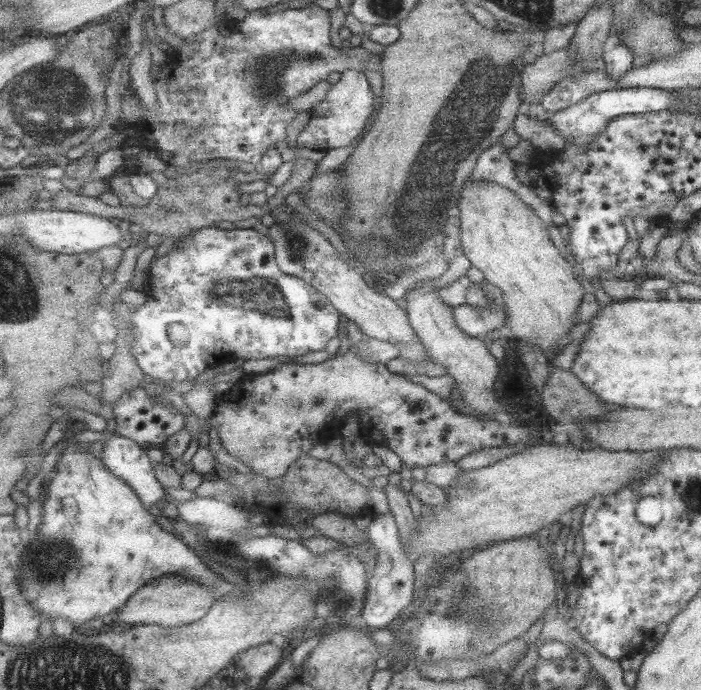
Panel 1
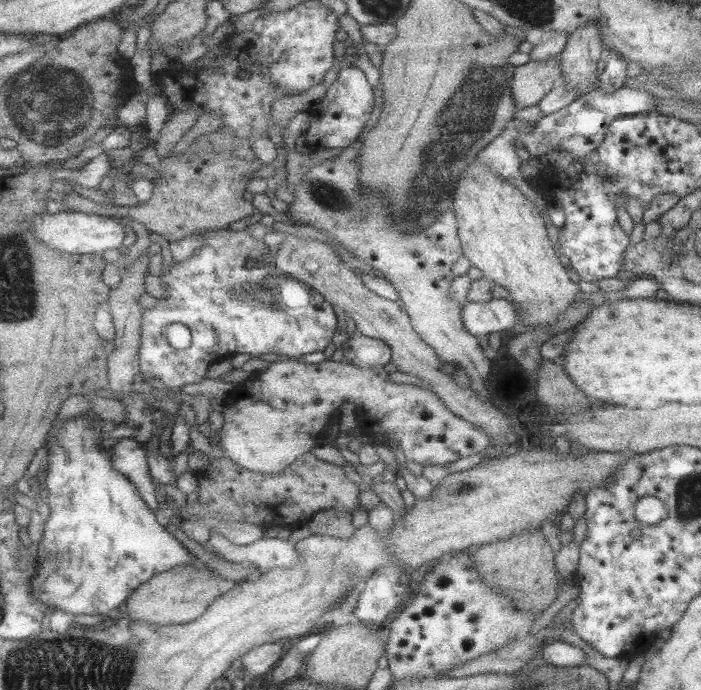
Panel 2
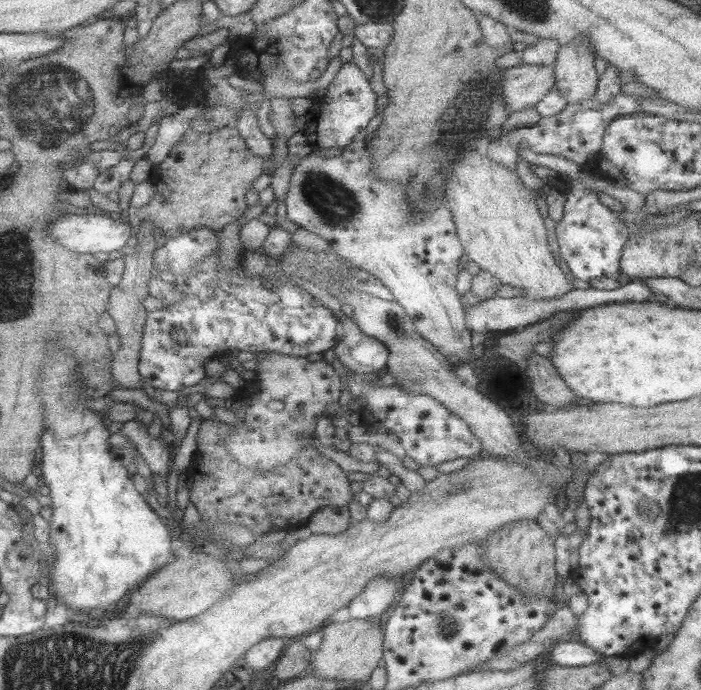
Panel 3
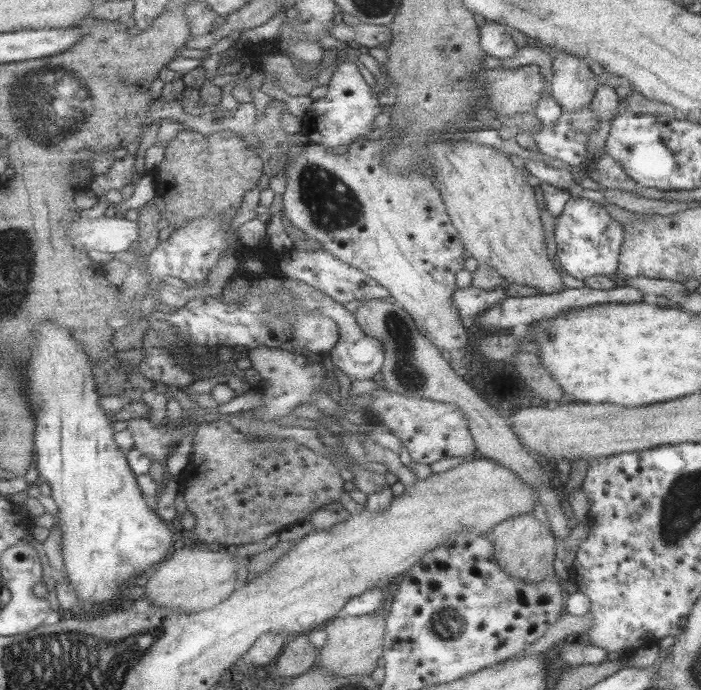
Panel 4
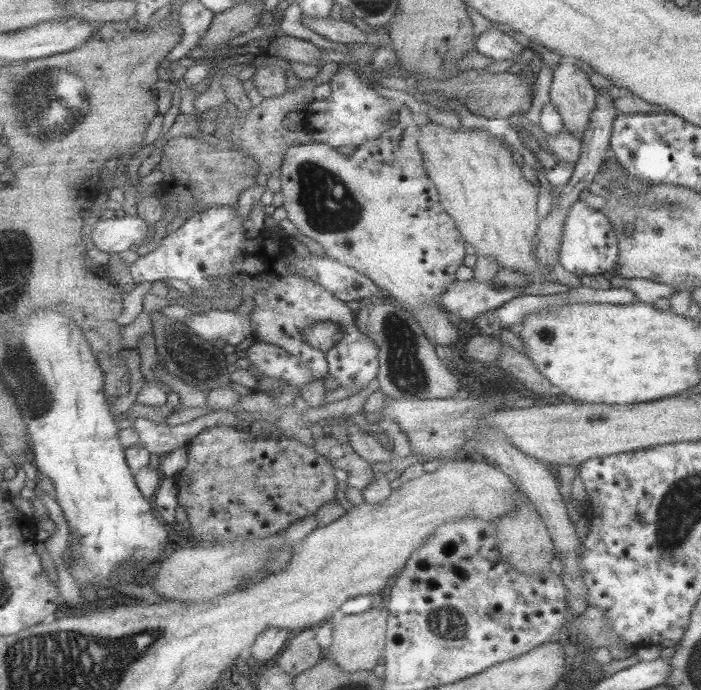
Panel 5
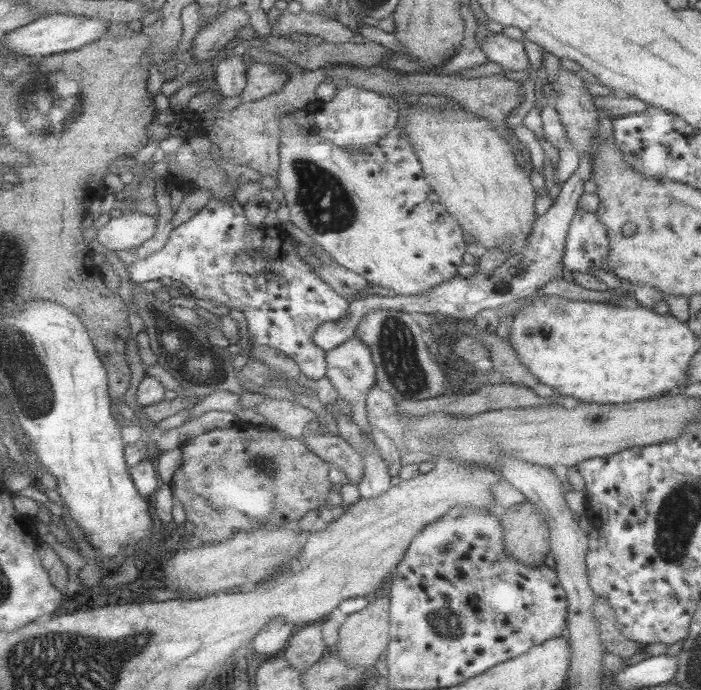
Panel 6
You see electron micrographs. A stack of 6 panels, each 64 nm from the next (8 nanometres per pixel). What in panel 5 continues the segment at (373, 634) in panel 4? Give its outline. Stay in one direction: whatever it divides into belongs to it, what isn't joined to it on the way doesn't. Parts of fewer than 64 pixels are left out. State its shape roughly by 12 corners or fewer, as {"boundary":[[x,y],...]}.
{"boundary":[[386,599],[333,625],[325,658],[374,670],[386,651]]}

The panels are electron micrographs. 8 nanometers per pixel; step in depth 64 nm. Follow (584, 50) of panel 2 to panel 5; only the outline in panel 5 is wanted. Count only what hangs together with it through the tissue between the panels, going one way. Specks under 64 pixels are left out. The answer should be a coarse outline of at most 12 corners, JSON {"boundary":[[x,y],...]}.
{"boundary":[[561,60],[549,103],[582,138],[596,103],[587,75]]}

